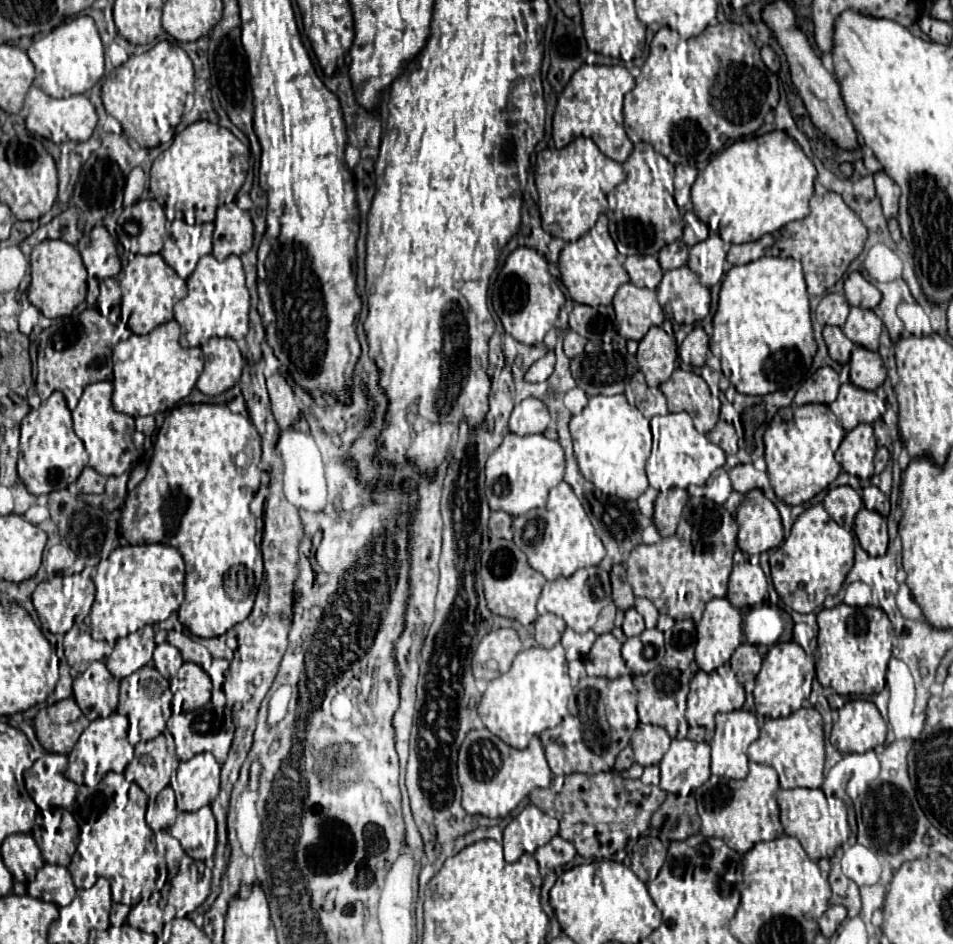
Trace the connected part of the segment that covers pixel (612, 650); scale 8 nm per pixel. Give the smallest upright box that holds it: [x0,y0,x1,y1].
[587,635,627,679]

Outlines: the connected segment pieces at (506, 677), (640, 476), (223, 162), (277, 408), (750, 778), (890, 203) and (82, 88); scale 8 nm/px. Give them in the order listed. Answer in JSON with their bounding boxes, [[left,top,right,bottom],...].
[[479,643,573,749],[569,395,651,501],[151,121,249,223],[267,373,301,433],[695,763,783,855],[875,171,901,219],[27,15,103,99]]

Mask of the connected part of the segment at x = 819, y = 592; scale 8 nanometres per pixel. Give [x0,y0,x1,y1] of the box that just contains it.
[769,503,853,613]

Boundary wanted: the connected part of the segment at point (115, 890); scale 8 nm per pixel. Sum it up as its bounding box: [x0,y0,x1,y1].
[69,781,168,907]

